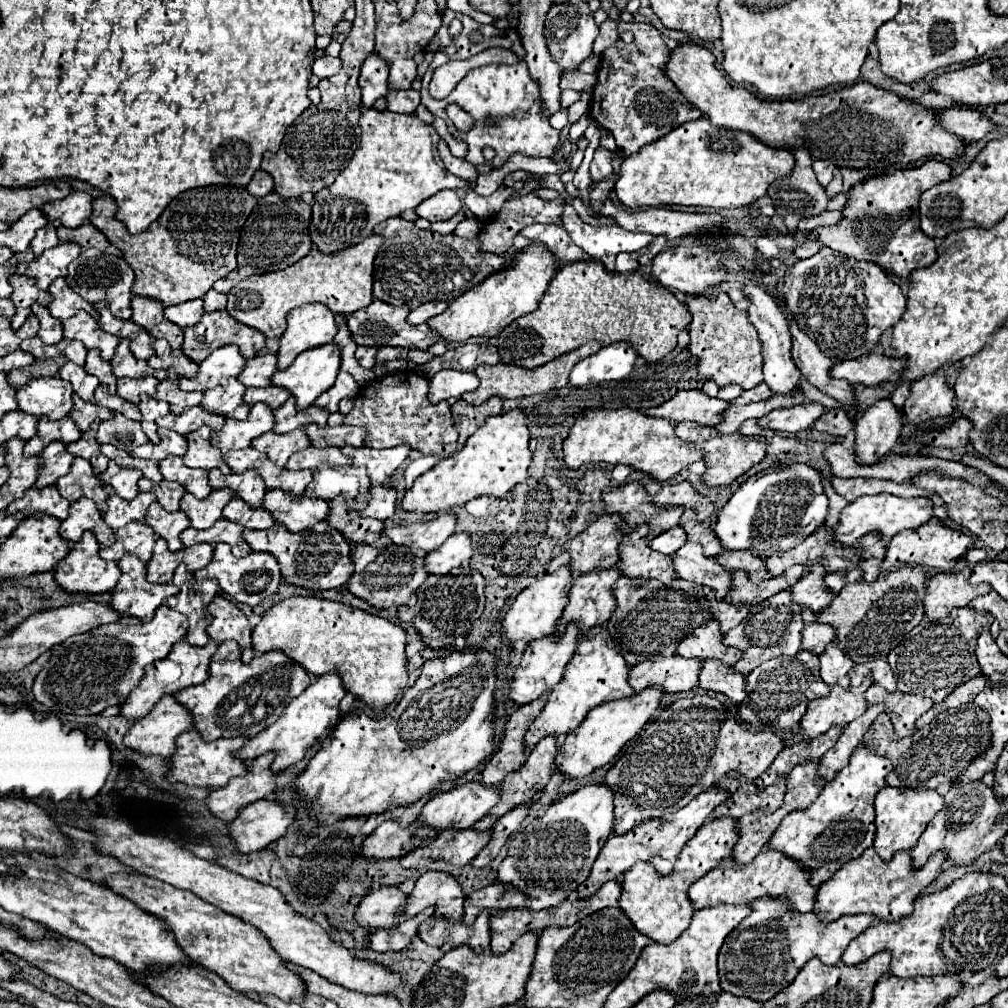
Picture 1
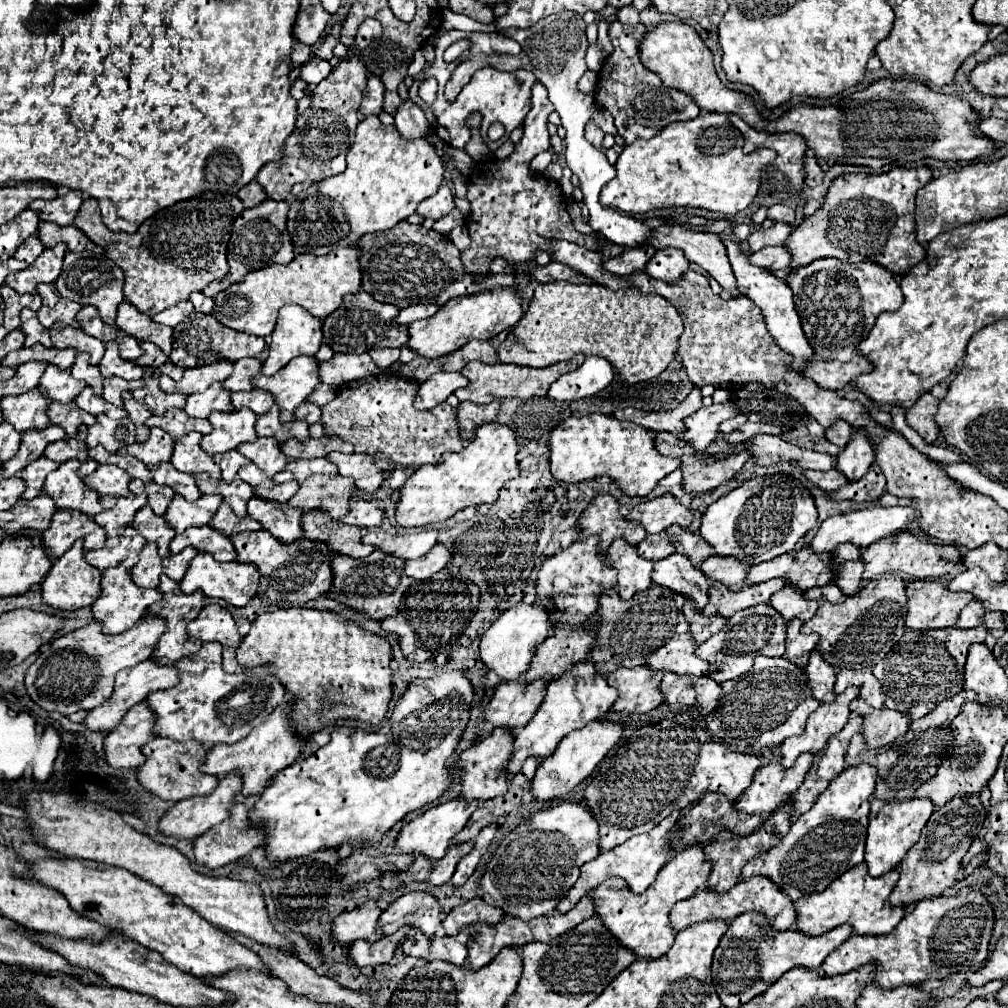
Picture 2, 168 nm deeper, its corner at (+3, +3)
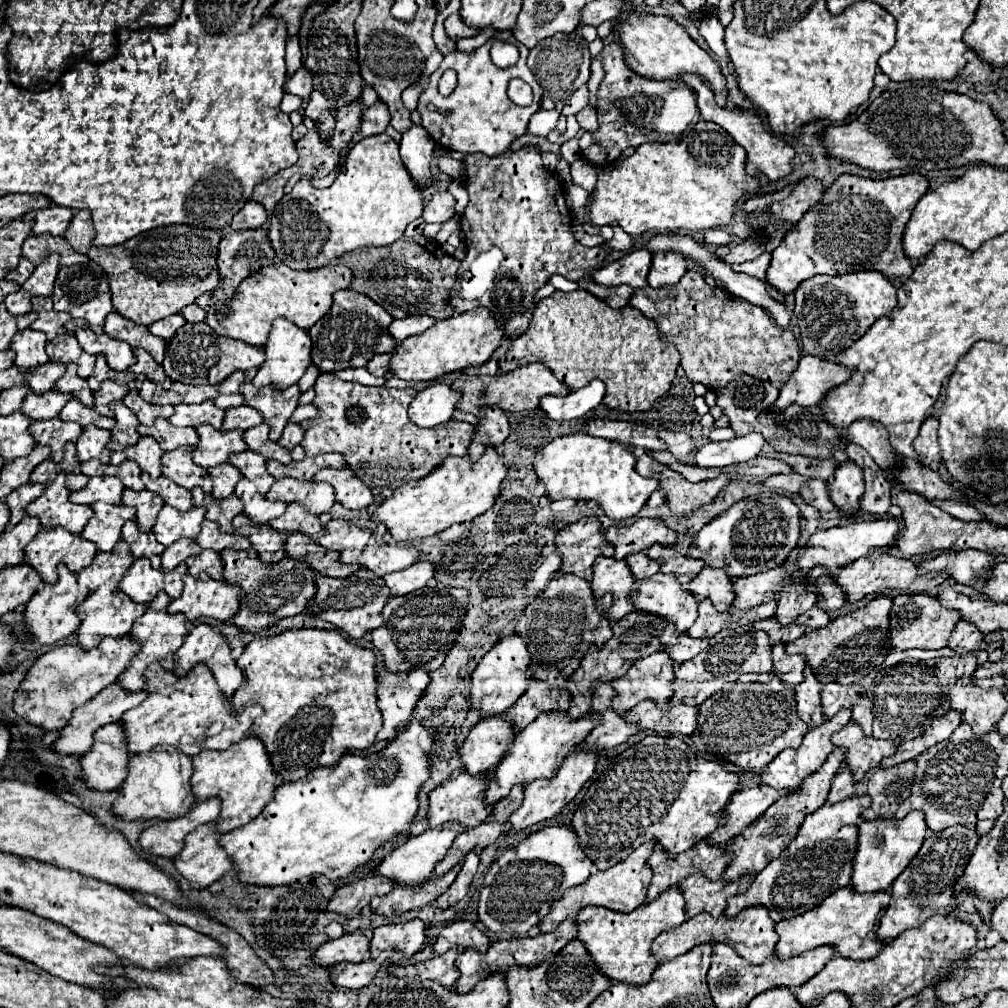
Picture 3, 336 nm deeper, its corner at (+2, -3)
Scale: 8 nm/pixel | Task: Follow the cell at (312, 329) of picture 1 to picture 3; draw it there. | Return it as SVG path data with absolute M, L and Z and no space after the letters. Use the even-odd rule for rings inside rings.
M277 318L273 322L273 328L269 332L269 340L265 344L265 362L259 366L257 376L253 378L253 384L257 388L263 386L277 386L277 388L285 388L291 386L295 382L299 382L299 378L305 374L307 366L311 364L311 338L309 332L291 324L287 318Z

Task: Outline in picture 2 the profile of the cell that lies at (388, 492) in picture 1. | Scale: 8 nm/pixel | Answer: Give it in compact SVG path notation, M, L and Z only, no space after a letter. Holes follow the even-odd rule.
M350 500L350 512L340 520L344 524L350 526L358 526L358 528L378 528L382 522L384 512L378 508L376 500Z

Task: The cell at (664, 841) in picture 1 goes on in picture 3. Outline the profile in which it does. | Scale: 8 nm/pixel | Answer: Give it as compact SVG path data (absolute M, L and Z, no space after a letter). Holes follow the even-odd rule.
M649 840L649 842L641 844L625 860L617 862L615 866L611 866L607 870L599 870L599 872L591 874L587 882L583 882L583 884L579 884L575 888L569 888L563 898L559 898L559 900L555 900L555 904L551 904L551 912L539 924L541 932L555 930L563 920L573 918L585 906L605 906L605 908L619 910L619 912L631 912L637 906L641 906L647 900L645 894L647 894L647 888L649 888L651 876L653 876L651 866L647 864L647 858L655 850L655 844L657 844L655 840Z

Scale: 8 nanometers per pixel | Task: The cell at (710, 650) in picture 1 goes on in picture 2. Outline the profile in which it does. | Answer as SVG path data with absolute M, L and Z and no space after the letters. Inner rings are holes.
M676 634L666 646L658 648L646 658L646 666L652 672L674 672L682 676L702 676L708 672L708 664L700 660L694 650L698 642L690 634Z

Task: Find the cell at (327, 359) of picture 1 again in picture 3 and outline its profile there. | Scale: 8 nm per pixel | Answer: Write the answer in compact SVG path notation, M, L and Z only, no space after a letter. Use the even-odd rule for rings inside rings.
M245 382L241 392L245 396L245 404L257 408L263 414L265 422L271 426L271 432L269 432L271 440L279 440L291 414L299 406L299 398L301 398L299 386L293 384L283 390L265 386L263 390L257 390L251 382Z

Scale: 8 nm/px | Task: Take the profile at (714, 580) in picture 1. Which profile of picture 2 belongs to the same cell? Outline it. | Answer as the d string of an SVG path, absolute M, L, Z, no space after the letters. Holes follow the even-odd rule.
M670 554L654 562L654 584L692 598L696 610L708 604L708 578L682 554Z

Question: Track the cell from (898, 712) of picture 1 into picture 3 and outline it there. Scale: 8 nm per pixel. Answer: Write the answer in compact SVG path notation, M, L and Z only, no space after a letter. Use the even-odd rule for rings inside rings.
M849 720L849 724L845 724L839 732L835 732L835 736L831 736L831 742L835 746L847 748L845 760L857 780L863 778L863 774L869 768L879 766L881 758L891 756L897 750L897 742L893 740L879 740L873 736L865 736L863 728L855 720Z

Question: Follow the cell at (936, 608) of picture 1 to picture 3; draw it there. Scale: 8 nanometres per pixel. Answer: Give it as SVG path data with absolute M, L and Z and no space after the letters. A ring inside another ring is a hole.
M901 594L893 598L891 610L891 648L943 648L949 642L953 626L961 620L959 610L943 608L935 596L927 594Z

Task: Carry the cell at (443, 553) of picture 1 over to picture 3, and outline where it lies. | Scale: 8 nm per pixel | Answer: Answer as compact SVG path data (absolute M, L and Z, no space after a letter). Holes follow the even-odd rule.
M415 562L411 568L397 570L385 576L385 582L391 588L391 594L395 596L395 594L409 594L423 588L433 576L435 576L433 562Z

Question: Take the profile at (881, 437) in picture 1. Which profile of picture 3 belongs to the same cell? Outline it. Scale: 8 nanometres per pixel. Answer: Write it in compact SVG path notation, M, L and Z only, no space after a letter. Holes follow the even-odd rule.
M847 460L837 466L833 480L829 482L829 492L833 502L839 506L841 512L855 512L859 510L857 502L863 496L863 468L859 468L853 460Z

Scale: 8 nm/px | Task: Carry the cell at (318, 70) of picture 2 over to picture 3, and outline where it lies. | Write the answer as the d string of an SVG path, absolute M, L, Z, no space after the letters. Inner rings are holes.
M301 66L293 76L289 76L289 80L287 80L287 84L285 84L285 90L287 90L289 94L301 96L303 100L309 100L311 92L313 92L311 72L307 72L307 68Z

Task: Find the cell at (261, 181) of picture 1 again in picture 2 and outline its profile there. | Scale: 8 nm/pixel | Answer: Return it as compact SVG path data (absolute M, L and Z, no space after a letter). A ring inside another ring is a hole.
M250 182L250 186L244 186L240 192L238 192L238 198L242 200L244 208L254 208L258 206L260 202L266 200L266 192L262 190L262 186L258 186L258 182Z

